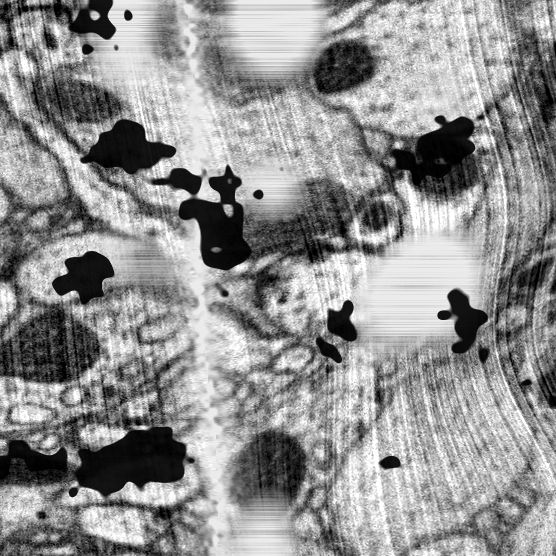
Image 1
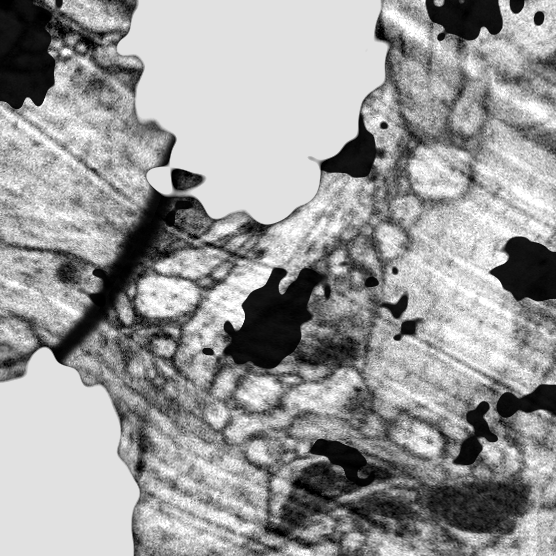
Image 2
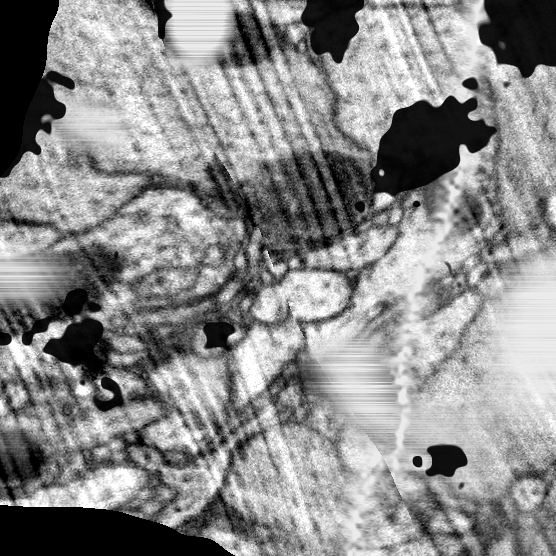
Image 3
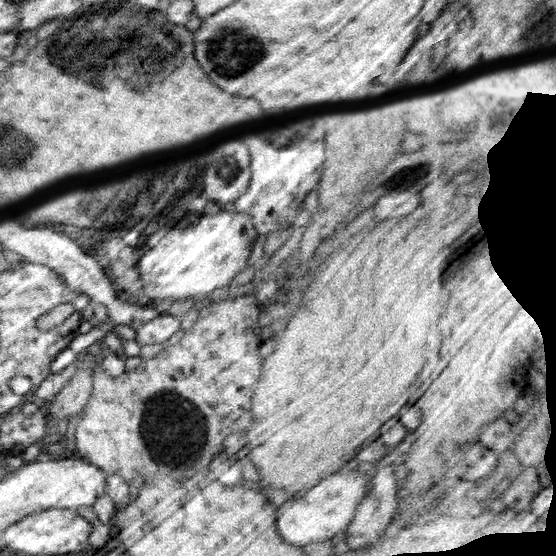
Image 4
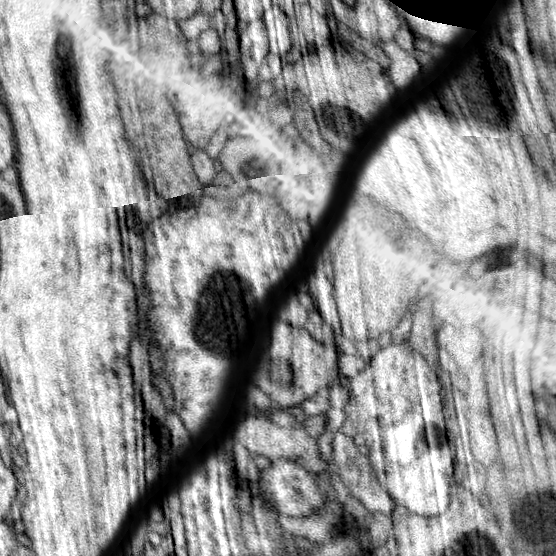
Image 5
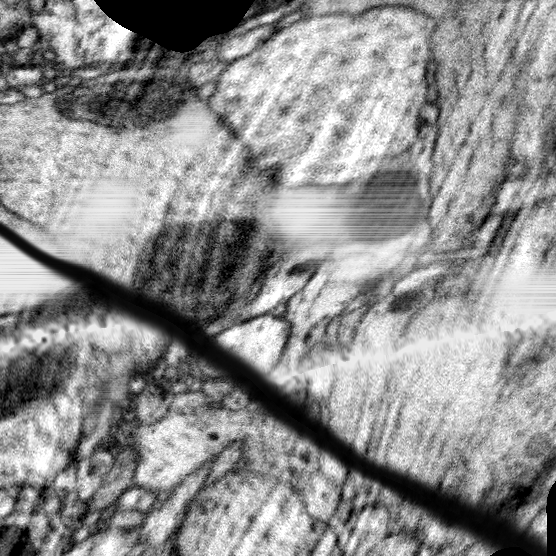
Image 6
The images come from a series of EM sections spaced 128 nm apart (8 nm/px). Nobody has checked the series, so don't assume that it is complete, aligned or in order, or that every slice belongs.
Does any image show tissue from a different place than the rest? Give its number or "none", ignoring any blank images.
5

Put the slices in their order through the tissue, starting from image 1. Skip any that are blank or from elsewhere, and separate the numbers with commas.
1, 4, 6, 3, 2

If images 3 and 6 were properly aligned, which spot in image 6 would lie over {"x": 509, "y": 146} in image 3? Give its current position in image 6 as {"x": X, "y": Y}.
{"x": 445, "y": 130}

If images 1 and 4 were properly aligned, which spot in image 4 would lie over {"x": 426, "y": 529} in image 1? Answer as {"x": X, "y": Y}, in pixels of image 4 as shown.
{"x": 328, "y": 464}

